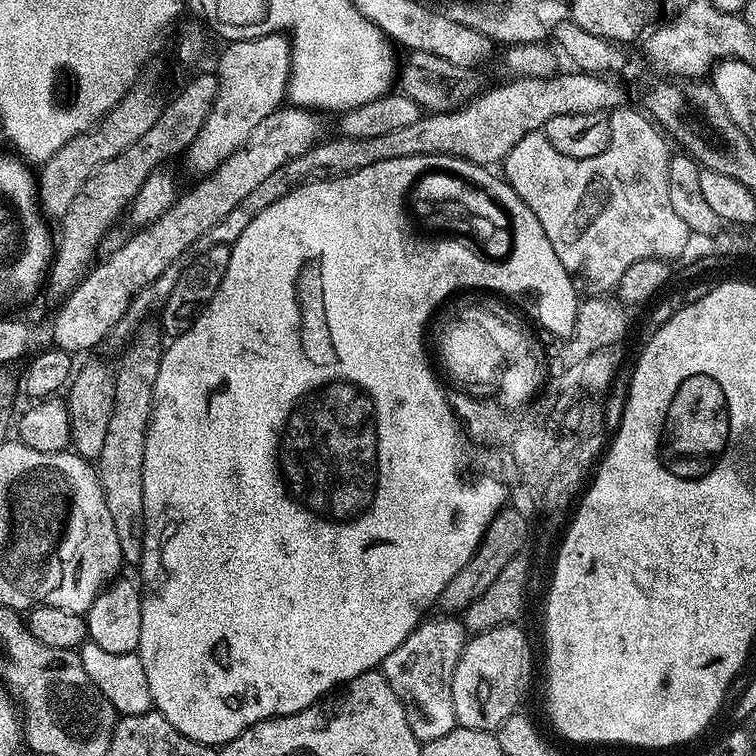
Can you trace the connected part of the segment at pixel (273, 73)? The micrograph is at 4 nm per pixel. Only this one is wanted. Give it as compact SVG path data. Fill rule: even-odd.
M275 32L249 40L234 40L214 65L218 94L212 103L210 114L198 136L194 138L182 161L189 168L192 178L212 172L234 150L241 148L250 138L250 133L266 114L285 103L288 95L288 78L292 74L292 46L287 35Z

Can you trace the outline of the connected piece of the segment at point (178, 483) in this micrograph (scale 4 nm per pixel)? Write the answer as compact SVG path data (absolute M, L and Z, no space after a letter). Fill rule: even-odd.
M411 156L410 158L390 158L390 162L374 162L374 166L365 166L363 170L354 170L333 180L314 182L301 188L294 188L282 198L278 198L278 202L274 202L274 206L266 206L266 210L262 210L262 214L258 214L258 218L254 218L254 222L250 222L250 226L246 226L246 230L242 230L242 238L238 238L230 245L232 249L230 266L226 266L226 274L218 286L214 298L210 298L210 302L205 304L200 311L199 318L194 322L194 326L190 326L190 330L186 330L186 334L175 337L169 343L172 344L169 348L167 345L163 349L158 378L152 395L152 414L148 422L146 446L142 458L144 549L140 554L138 571L140 571L141 580L139 583L148 591L148 600L140 600L142 630L140 631L138 655L142 662L142 670L146 670L146 682L150 682L150 694L155 711L161 712L166 718L166 722L170 722L170 726L174 726L174 730L178 730L183 736L199 744L213 746L228 744L234 738L238 738L238 734L242 734L242 730L246 730L258 722L269 720L275 716L289 716L298 710L309 708L311 704L347 684L349 680L358 678L358 674L379 669L384 660L390 654L394 654L394 650L398 650L398 646L402 646L402 642L406 642L409 634L429 615L428 607L439 601L442 590L446 590L450 578L454 578L454 574L458 574L458 570L462 570L462 566L466 566L466 562L470 562L470 558L476 553L476 547L480 545L481 538L484 537L484 531L490 526L493 518L500 513L500 509L505 507L505 485L499 484L495 478L476 480L473 484L468 480L460 480L460 432L462 436L462 428L461 425L459 428L455 424L457 421L454 419L452 409L448 406L448 399L444 397L440 381L420 344L420 324L424 324L424 316L428 316L428 308L432 308L433 304L440 300L440 297L449 293L450 289L458 283L479 284L490 291L510 290L513 295L531 294L534 297L536 317L543 331L553 332L556 336L562 336L561 338L568 338L571 337L574 330L578 307L575 288L577 285L574 283L572 273L566 270L566 266L562 266L562 262L558 262L558 254L554 254L554 246L550 246L550 238L546 238L546 230L542 230L542 222L538 222L538 218L534 218L532 222L526 224L526 236L514 236L514 254L511 255L507 263L502 265L490 263L480 268L474 267L470 254L464 252L464 248L460 248L460 244L435 244L433 246L431 242L416 240L416 236L408 233L408 228L404 228L404 216L400 216L400 192L404 192L404 187L409 181L417 177L419 168L427 170L436 168L438 171L447 172L452 176L470 174L471 178L477 179L478 183L484 184L486 188L488 188L488 184L492 184L492 188L496 192L500 192L508 185L508 181L504 179L503 175L492 173L495 171L483 164L475 164L453 156ZM356 391L365 392L369 402L372 403L372 412L376 415L376 444L372 441L371 430L368 429L368 408L366 405L360 404L363 402L364 396ZM371 464L376 464L376 472L371 468Z

